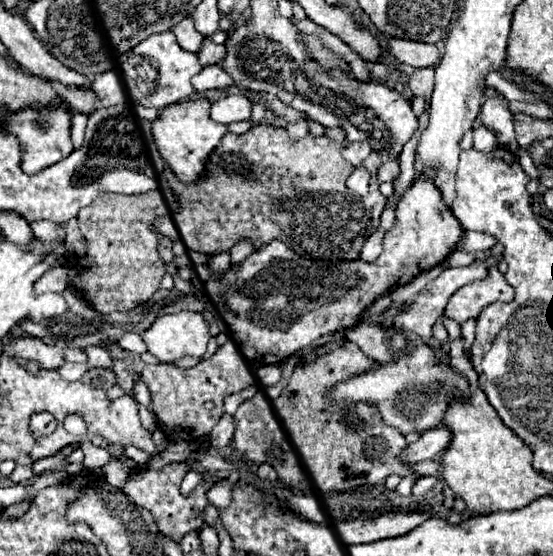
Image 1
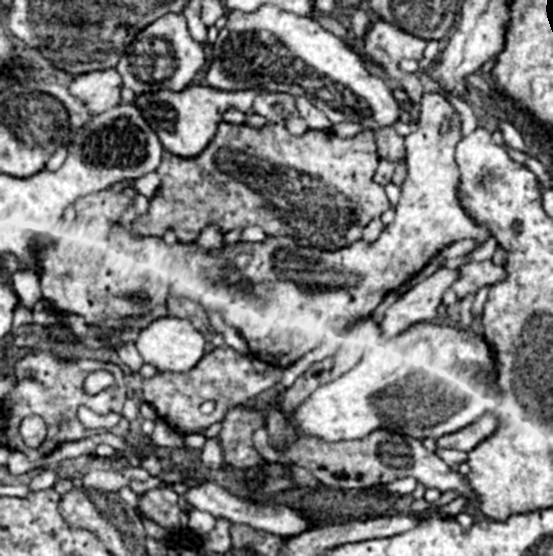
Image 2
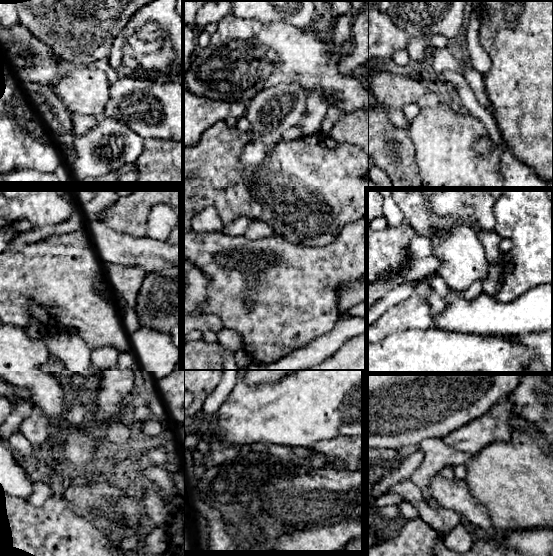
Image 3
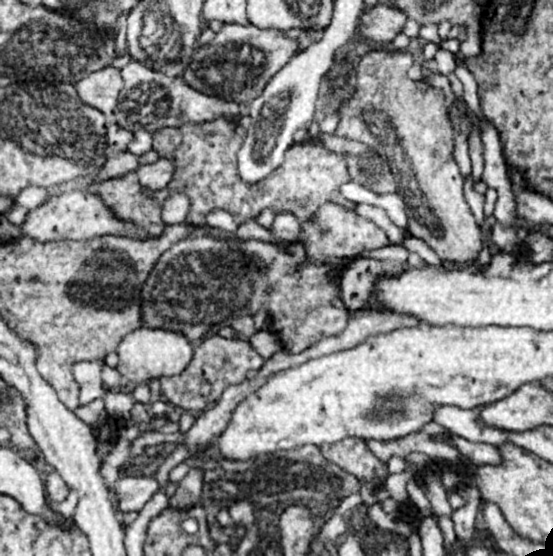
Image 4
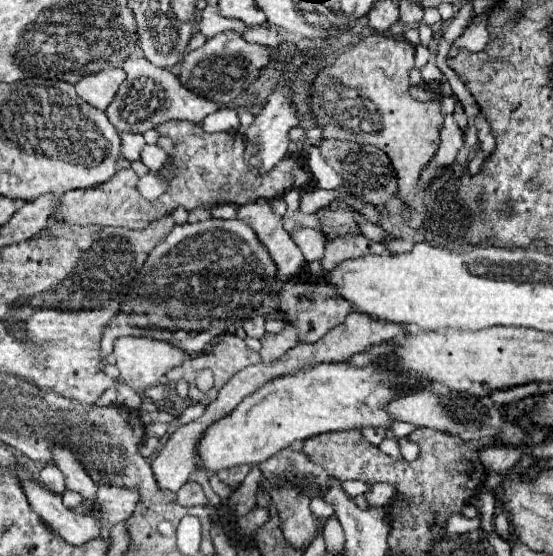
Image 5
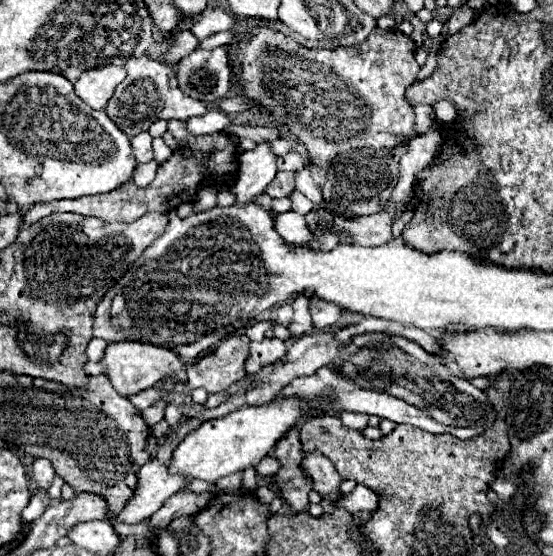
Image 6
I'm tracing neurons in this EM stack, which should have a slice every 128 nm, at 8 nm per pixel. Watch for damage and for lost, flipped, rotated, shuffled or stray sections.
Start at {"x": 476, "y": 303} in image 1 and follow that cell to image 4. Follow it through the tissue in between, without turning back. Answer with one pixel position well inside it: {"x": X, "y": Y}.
{"x": 409, "y": 128}

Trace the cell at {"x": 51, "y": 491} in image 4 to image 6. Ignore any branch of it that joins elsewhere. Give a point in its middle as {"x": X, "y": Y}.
{"x": 44, "y": 474}

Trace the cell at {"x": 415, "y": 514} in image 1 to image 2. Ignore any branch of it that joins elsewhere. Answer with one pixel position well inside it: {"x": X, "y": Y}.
{"x": 300, "y": 555}

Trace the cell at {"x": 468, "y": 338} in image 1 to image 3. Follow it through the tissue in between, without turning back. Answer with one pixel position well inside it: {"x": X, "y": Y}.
{"x": 492, "y": 285}

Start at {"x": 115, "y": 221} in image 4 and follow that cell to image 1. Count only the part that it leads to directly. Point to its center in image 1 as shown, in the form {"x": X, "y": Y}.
{"x": 280, "y": 302}

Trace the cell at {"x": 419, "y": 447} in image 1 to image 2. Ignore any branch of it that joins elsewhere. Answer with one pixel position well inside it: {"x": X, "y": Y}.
{"x": 465, "y": 441}

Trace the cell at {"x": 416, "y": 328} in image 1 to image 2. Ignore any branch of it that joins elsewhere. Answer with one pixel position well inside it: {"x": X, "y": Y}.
{"x": 419, "y": 305}

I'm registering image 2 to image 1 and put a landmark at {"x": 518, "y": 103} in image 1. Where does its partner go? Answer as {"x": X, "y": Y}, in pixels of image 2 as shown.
{"x": 518, "y": 99}

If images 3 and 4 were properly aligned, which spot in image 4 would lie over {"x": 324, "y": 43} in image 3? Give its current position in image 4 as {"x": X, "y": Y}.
{"x": 331, "y": 39}

